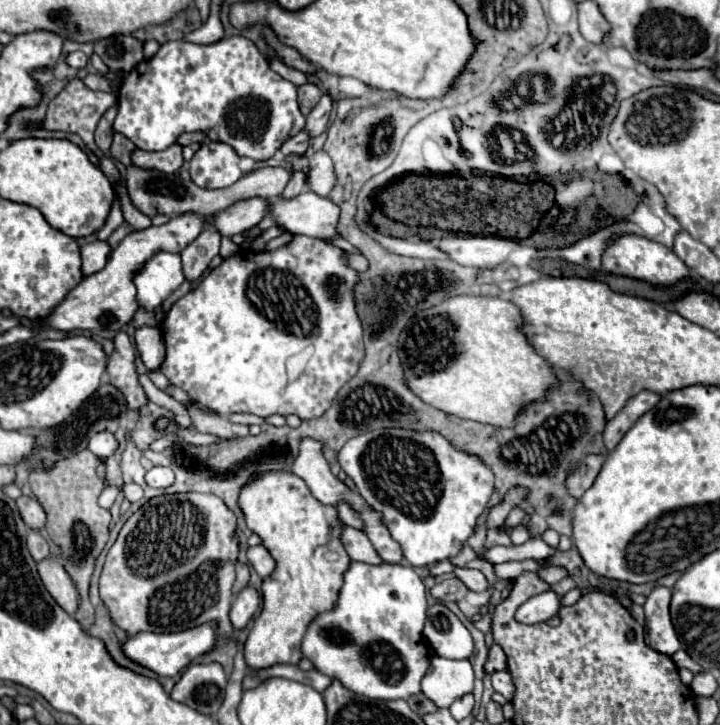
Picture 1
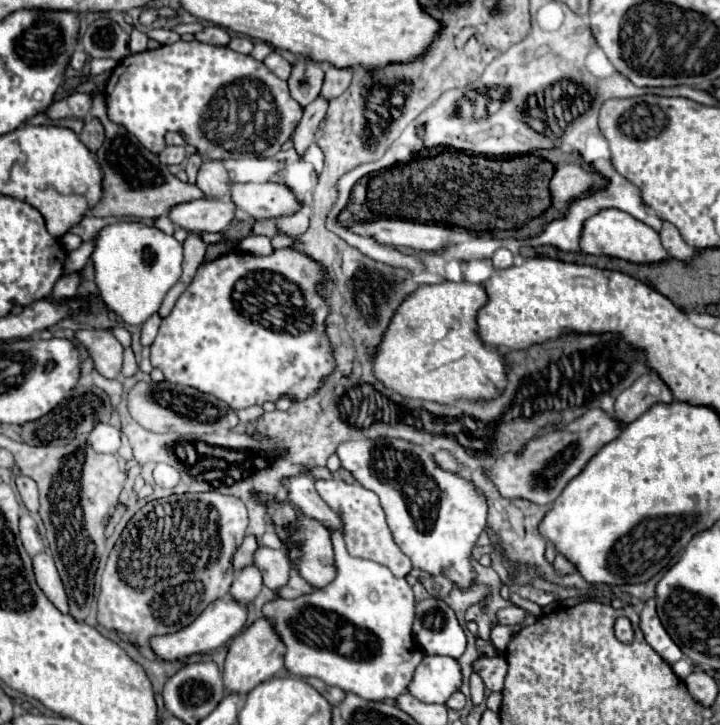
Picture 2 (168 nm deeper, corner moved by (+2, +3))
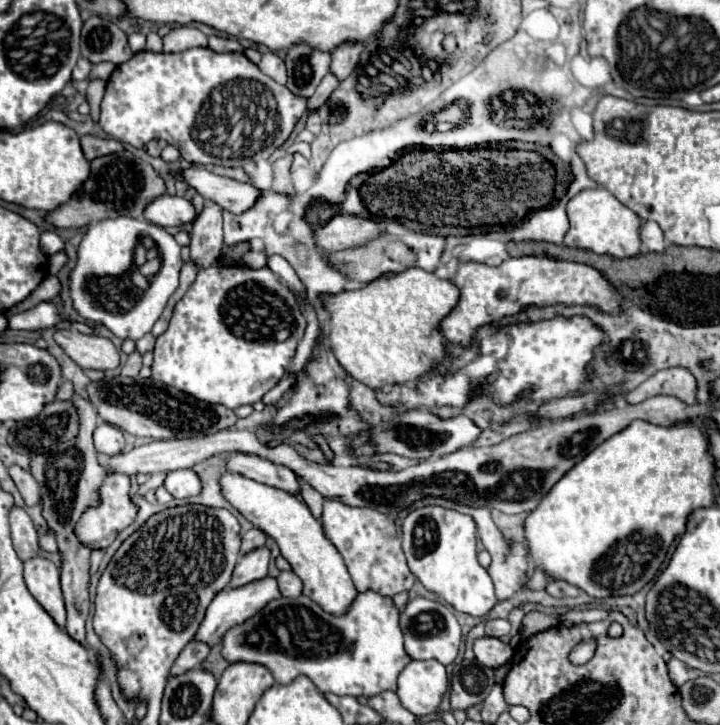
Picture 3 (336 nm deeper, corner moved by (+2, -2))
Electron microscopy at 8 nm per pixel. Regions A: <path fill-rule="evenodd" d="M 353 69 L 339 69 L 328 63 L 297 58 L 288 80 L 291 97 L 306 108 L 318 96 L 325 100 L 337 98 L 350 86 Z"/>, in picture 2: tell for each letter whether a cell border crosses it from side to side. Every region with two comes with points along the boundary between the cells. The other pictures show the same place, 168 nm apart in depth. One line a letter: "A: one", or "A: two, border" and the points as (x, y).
A: two, border (322, 63), (323, 80), (319, 92), (320, 95)

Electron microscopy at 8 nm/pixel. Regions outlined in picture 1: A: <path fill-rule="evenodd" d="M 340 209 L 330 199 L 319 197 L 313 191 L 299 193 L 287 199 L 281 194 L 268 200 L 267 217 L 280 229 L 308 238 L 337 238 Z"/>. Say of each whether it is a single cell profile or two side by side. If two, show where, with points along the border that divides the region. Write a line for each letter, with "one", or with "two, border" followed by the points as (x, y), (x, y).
A: one

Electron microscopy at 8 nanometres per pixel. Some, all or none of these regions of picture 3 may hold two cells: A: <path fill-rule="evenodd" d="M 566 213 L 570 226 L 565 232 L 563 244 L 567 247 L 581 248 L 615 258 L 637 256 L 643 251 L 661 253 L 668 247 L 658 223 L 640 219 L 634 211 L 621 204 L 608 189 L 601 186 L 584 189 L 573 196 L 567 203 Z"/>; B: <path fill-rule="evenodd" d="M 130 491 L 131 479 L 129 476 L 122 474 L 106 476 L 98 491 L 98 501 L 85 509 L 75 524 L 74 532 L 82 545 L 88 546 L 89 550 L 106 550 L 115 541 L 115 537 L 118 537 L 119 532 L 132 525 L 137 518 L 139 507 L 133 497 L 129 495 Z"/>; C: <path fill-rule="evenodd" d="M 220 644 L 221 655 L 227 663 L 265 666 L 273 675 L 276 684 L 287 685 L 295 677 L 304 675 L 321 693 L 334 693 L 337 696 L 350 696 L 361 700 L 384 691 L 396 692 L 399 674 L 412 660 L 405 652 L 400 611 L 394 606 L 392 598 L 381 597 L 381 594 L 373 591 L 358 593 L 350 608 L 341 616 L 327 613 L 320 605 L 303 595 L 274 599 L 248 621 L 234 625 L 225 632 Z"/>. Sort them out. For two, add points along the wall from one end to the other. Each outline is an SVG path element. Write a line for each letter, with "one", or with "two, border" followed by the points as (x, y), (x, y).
A: two, border (642, 220), (638, 227), (638, 239), (643, 250)
B: one
C: one

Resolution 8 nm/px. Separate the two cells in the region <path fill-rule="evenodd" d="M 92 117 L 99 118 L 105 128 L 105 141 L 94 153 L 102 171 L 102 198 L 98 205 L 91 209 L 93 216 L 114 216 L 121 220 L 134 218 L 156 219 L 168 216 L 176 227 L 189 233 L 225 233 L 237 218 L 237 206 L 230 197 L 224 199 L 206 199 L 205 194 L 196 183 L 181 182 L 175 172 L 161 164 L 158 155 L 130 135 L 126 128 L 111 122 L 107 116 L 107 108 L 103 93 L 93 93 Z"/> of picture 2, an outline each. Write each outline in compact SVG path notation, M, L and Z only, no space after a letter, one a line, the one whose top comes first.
M93 93L92 117L99 118L105 128L105 141L94 153L102 171L102 198L98 205L91 209L93 216L114 216L121 220L134 218L156 219L168 216L170 208L185 204L185 202L206 198L196 183L181 182L175 172L161 164L158 155L149 152L147 148L130 135L126 128L111 122L107 116L107 108L103 93Z
M230 197L200 199L170 208L168 217L189 233L225 233L237 218L237 206Z

